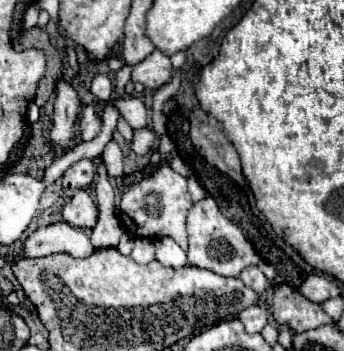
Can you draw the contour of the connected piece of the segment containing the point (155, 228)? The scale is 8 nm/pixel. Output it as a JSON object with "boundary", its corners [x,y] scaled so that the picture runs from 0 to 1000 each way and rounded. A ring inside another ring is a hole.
{"boundary":[[[474,385],[462,402],[462,436],[474,453],[474,476],[456,481],[451,493],[439,493],[433,504],[410,510],[404,521],[381,527],[358,550],[352,584],[346,584],[346,630],[381,675],[427,675],[427,681],[497,675],[526,698],[532,715],[544,715],[538,618],[544,618],[561,573],[555,573],[549,544],[544,544],[544,510],[485,470],[485,436],[503,425],[509,419],[503,419],[497,396],[485,385]]]}

